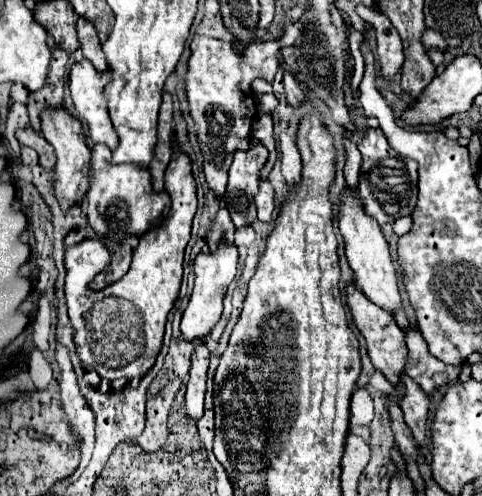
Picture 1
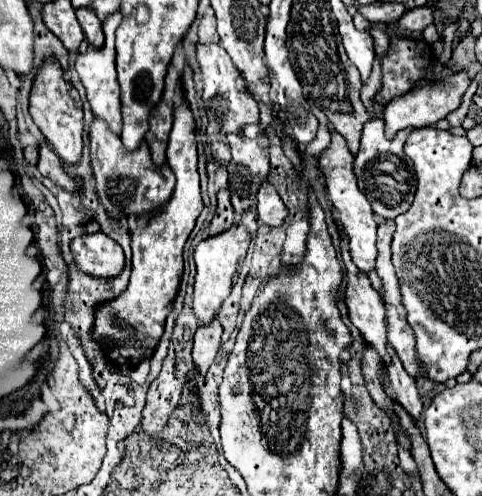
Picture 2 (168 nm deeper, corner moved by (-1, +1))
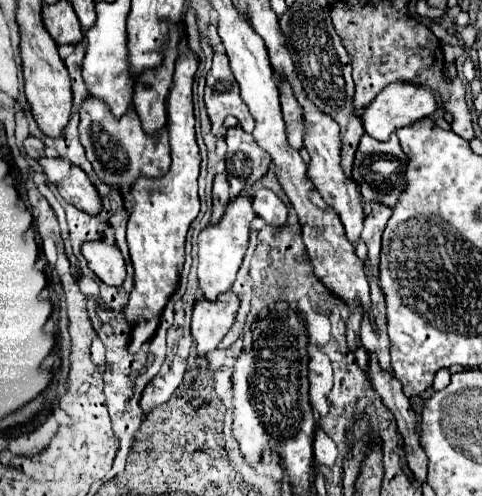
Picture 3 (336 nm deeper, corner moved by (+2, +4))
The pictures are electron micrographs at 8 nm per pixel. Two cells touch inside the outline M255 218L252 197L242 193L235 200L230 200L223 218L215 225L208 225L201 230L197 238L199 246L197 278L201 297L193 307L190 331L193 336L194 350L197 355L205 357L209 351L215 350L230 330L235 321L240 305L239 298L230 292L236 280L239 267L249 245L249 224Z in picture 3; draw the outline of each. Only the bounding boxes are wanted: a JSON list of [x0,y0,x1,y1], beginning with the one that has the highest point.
[[197,193,255,300],[190,291,239,357]]

